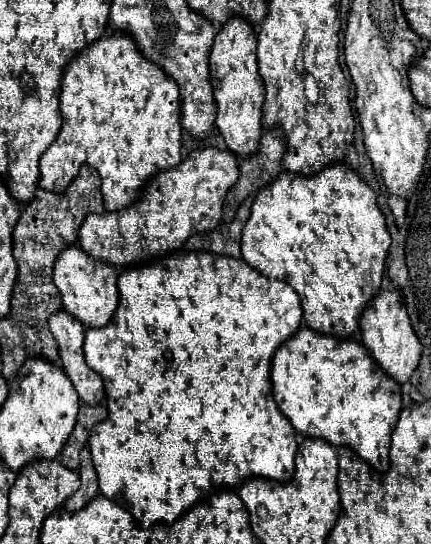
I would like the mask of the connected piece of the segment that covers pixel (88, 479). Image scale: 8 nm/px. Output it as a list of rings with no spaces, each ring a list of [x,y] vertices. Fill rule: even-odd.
[[[89,448],[81,450],[81,466],[79,466],[79,476],[81,476],[81,488],[77,490],[77,496],[69,498],[69,502],[65,502],[65,508],[71,512],[81,510],[89,500],[93,500],[99,494],[97,488],[97,474],[91,462],[91,452]]]

